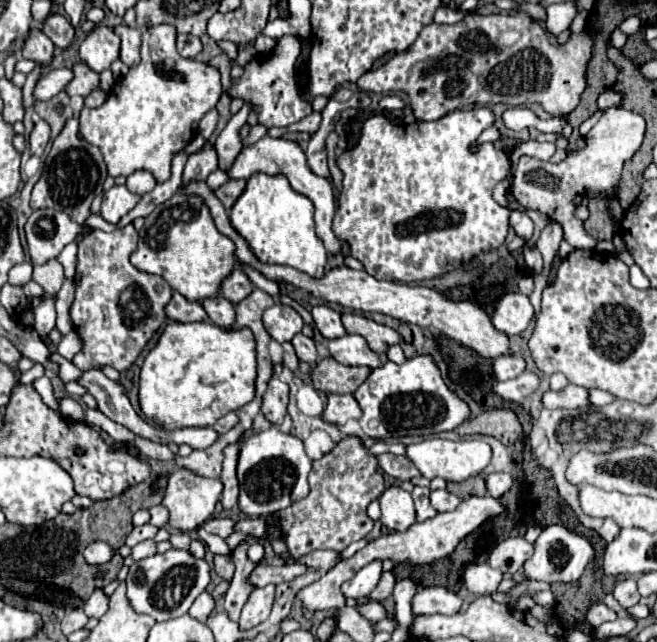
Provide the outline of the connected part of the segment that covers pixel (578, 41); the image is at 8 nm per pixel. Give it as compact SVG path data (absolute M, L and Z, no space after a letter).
M524 12L512 14L468 14L464 20L456 22L454 26L440 26L430 24L426 26L418 40L402 54L390 58L384 66L370 70L358 78L358 88L364 92L388 94L404 90L410 94L412 112L416 120L440 120L448 112L456 108L466 108L468 104L508 104L508 106L528 106L528 104L542 104L542 108L550 116L566 118L580 102L584 88L586 88L586 68L592 56L594 46L594 28L580 34L570 34L564 44L552 44L548 40L548 32L532 20Z

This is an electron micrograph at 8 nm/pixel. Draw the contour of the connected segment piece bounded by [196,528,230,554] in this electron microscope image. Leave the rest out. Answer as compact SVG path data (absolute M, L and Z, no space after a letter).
M198 528L196 534L198 534L198 538L206 544L206 548L208 548L212 554L228 554L228 552L230 552L230 548L226 546L226 542L224 542L220 536L214 536L214 534L206 532L204 528Z

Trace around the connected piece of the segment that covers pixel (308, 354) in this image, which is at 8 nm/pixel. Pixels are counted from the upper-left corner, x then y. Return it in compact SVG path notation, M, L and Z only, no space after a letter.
M296 334L296 336L292 338L292 344L294 344L294 348L296 348L296 356L298 356L302 362L308 362L310 366L316 364L318 352L316 352L316 344L314 344L312 338L308 338L308 336L304 336L304 334Z

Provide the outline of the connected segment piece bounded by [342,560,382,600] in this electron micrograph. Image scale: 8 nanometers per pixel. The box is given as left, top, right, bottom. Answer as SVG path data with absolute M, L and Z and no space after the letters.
M372 560L370 564L366 564L362 570L358 570L354 574L352 580L348 580L346 584L342 584L342 592L348 598L366 598L378 584L382 574L382 562L380 560Z

